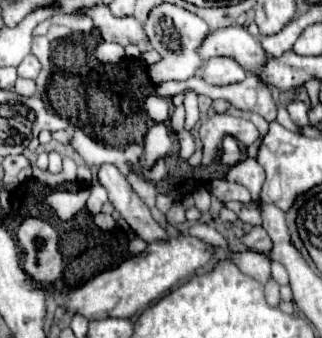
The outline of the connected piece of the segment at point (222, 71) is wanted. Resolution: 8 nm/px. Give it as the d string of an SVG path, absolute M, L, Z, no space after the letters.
M214 57L206 61L202 79L210 85L232 85L246 79L244 69L230 57Z

